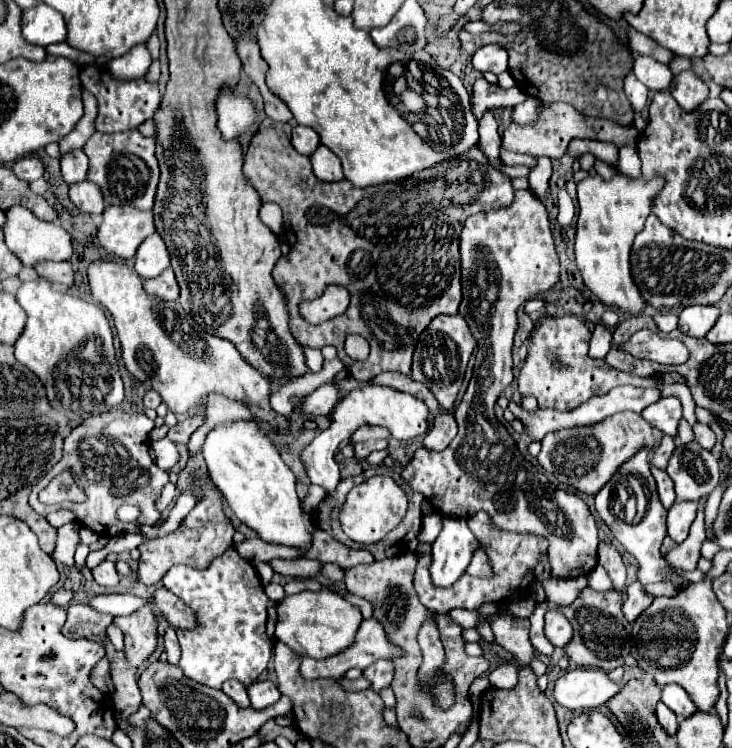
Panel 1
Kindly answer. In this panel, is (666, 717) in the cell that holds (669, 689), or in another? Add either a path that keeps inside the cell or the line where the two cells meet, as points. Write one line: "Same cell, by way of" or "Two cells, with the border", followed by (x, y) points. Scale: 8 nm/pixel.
Two cells, with the border (661, 701), (680, 720)

